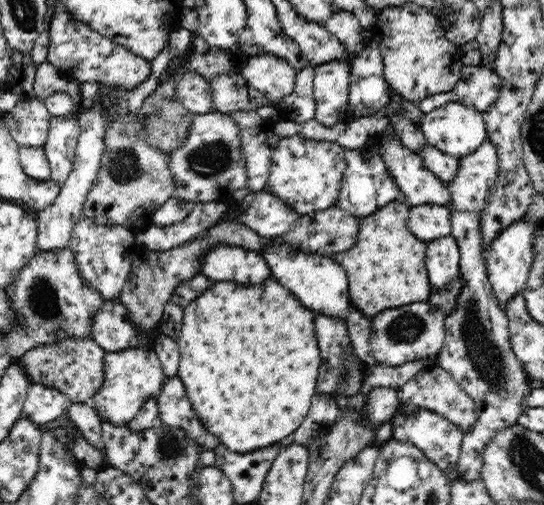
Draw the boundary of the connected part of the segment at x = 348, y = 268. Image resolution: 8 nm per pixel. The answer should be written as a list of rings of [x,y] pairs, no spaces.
[[[395,200],[377,213],[359,220],[356,243],[331,258],[348,276],[349,302],[365,316],[414,302],[428,301],[432,291],[426,270],[427,242],[414,237],[408,227],[411,207]]]

